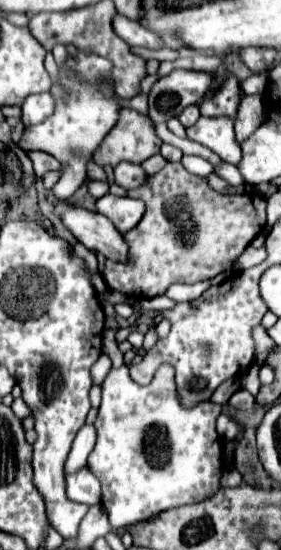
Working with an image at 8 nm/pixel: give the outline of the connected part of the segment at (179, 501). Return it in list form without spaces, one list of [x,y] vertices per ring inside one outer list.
[[[128,367],[112,369],[104,379],[102,403],[94,421],[98,439],[96,447],[88,457],[88,467],[100,475],[102,487],[101,504],[104,505],[112,527],[134,525],[148,519],[152,513],[160,513],[168,507],[180,507],[204,501],[218,491],[222,475],[222,439],[216,433],[216,417],[222,407],[212,401],[202,401],[196,407],[184,407],[174,383],[172,367],[160,367],[156,379],[142,387],[128,375]]]

